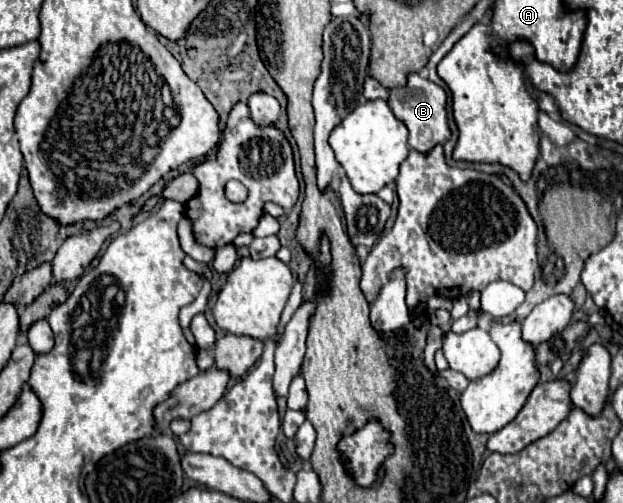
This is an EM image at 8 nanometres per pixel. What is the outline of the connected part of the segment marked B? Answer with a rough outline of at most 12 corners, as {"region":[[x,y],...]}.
{"region":[[429,79],[389,91],[409,129],[409,145],[427,153],[449,139],[447,95]]}

